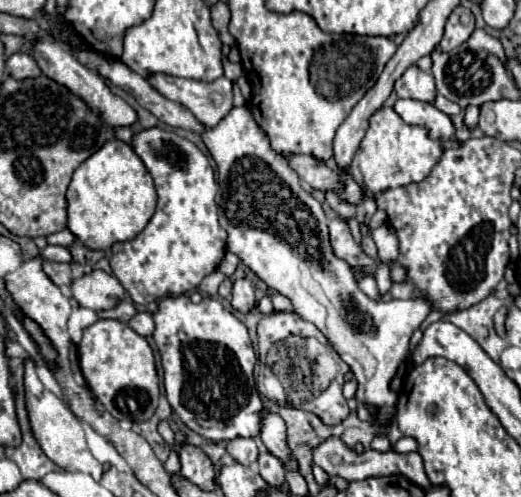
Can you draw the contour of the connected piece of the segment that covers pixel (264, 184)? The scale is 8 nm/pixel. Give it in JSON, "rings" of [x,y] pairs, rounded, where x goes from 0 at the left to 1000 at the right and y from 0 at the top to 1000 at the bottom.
{"rings":[[[148,101],[148,121],[159,133],[171,133],[171,141],[182,141],[198,157],[205,157],[217,173],[236,177],[240,185],[255,189],[263,205],[294,225],[309,245],[324,254],[344,254],[359,262],[374,262],[390,270],[390,286],[397,290],[420,346],[420,390],[417,390],[417,414],[420,414],[420,451],[436,463],[436,503],[463,519],[470,535],[478,535],[516,579],[539,588],[562,608],[562,620],[570,632],[578,632],[585,644],[601,648],[631,684],[631,692],[647,704],[655,724],[662,724],[681,765],[689,769],[685,805],[689,813],[716,813],[716,821],[727,825],[727,837],[720,849],[743,853],[750,833],[758,829],[762,793],[747,785],[750,761],[762,753],[762,740],[774,732],[774,724],[785,712],[781,688],[789,684],[789,672],[797,660],[808,656],[808,648],[827,628],[827,612],[816,600],[793,600],[793,604],[747,604],[747,620],[739,620],[727,608],[716,608],[708,596],[701,596],[681,563],[681,551],[674,535],[662,523],[651,523],[631,491],[631,463],[628,463],[628,439],[616,419],[616,410],[578,378],[570,350],[555,338],[543,314],[536,314],[520,290],[512,270],[493,254],[474,213],[447,217],[413,258],[393,258],[378,245],[378,237],[355,221],[351,213],[321,201],[301,181],[294,181],[282,161],[255,141],[248,141],[232,121],[225,117],[202,117],[198,109],[186,109],[182,101]]]}

